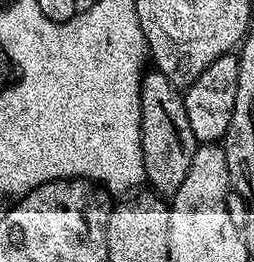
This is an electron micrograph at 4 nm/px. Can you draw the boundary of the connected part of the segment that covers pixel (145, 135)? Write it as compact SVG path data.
M156 70L146 71L141 78L141 145L148 187L162 198L173 197L183 186L199 145L195 134L191 134L191 122L187 122L182 89L167 82L164 74Z

